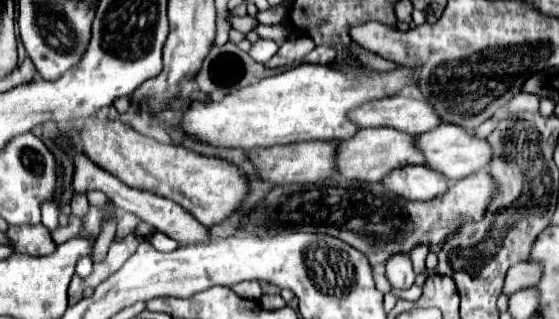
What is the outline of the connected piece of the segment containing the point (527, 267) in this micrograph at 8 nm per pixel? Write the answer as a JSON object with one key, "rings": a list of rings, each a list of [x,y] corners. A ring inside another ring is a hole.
{"rings":[[[533,260],[521,262],[521,264],[513,266],[513,268],[507,272],[503,292],[511,296],[513,292],[517,292],[517,290],[521,290],[521,288],[527,288],[527,286],[537,284],[537,282],[539,282],[539,278],[541,278],[539,262],[533,262]]]}

